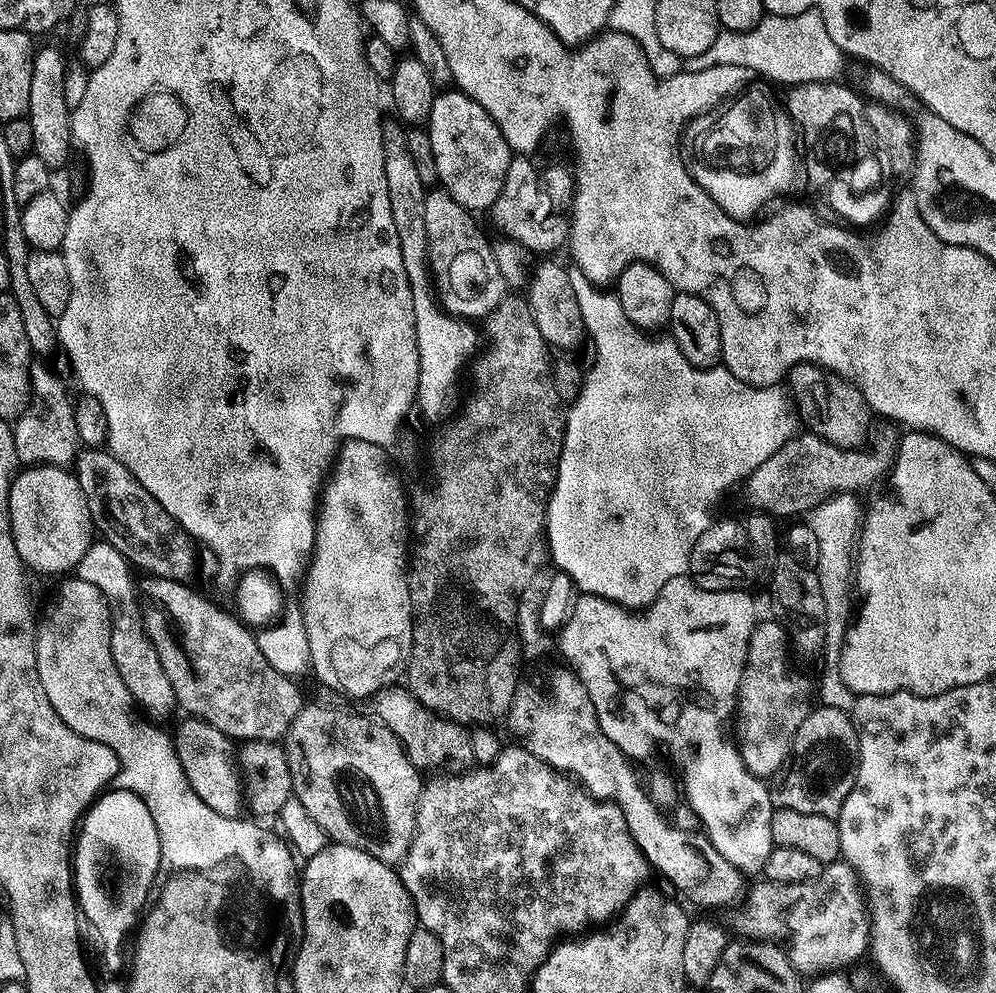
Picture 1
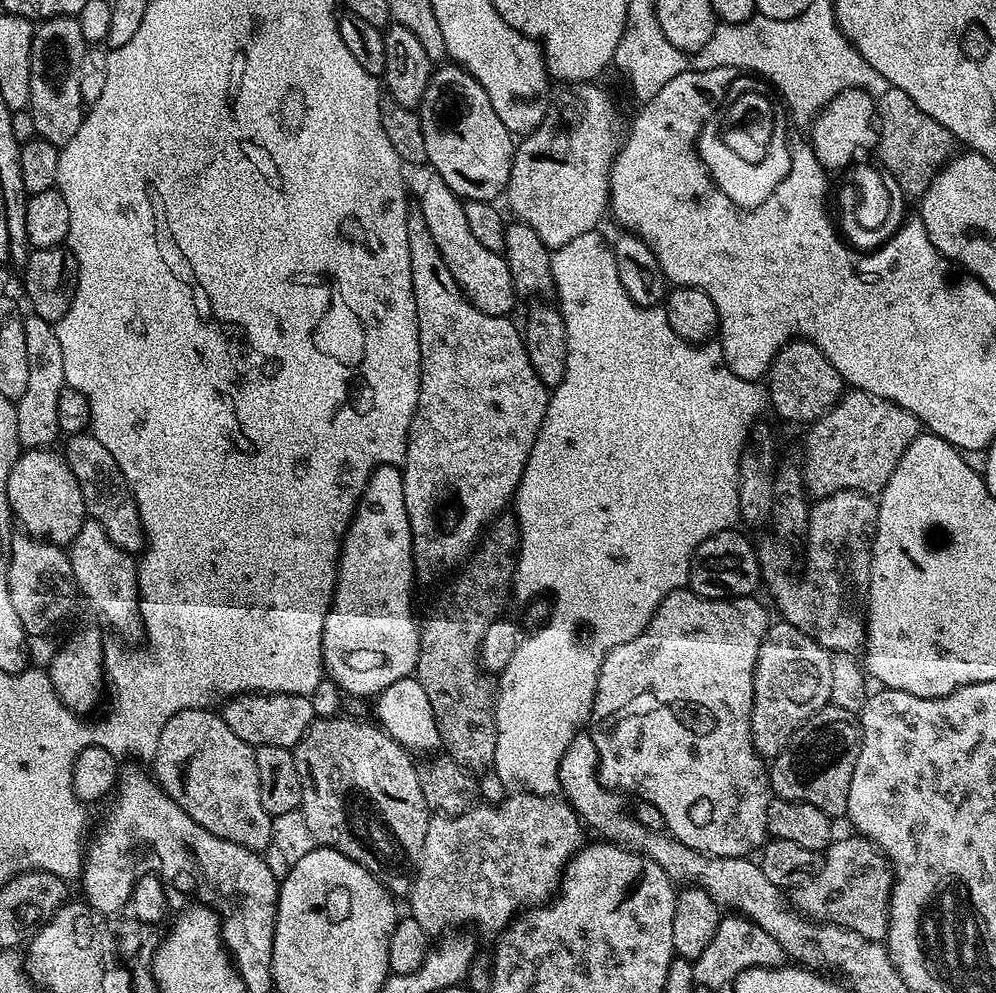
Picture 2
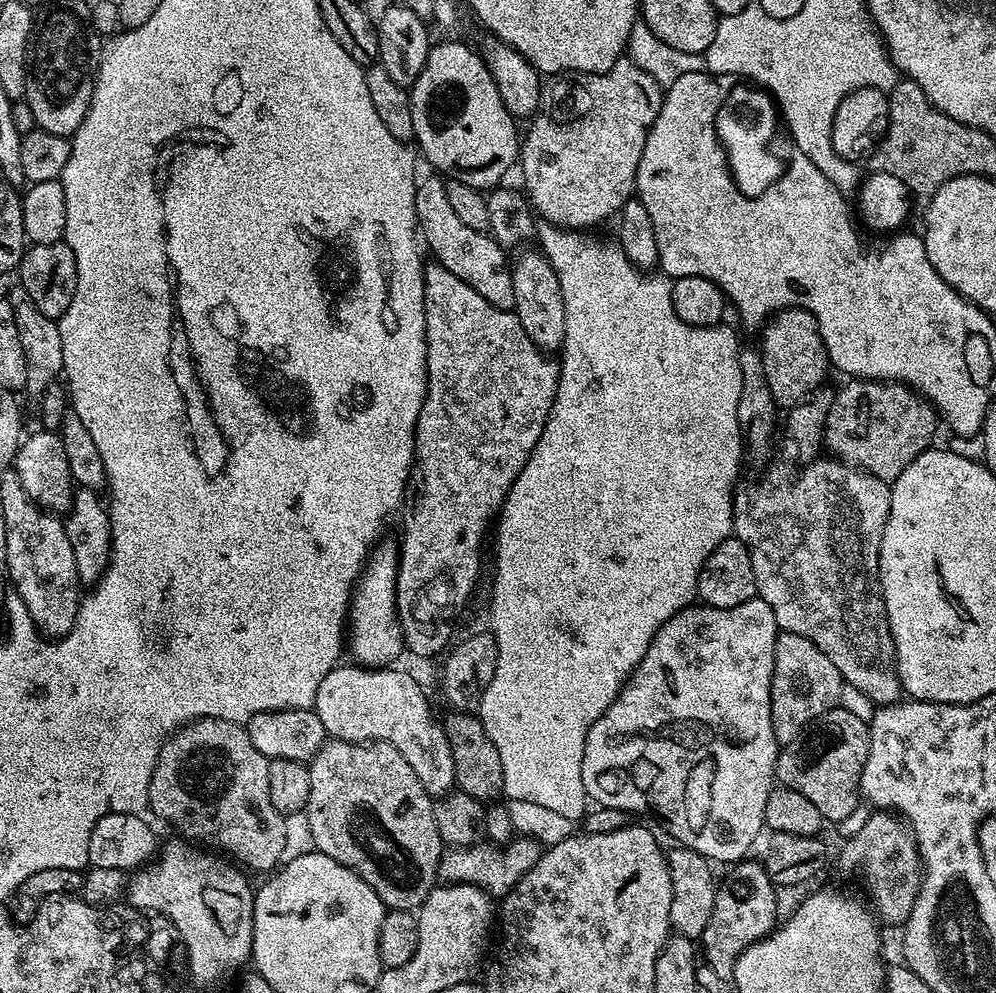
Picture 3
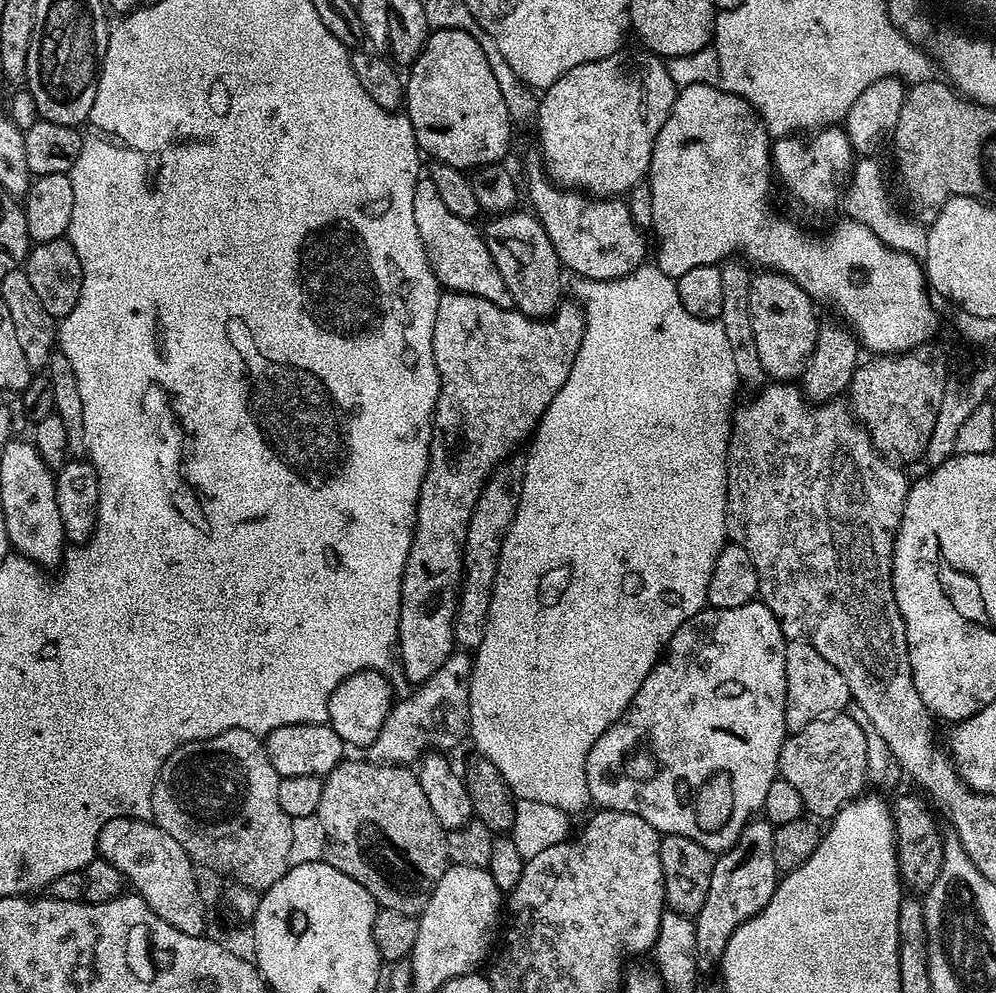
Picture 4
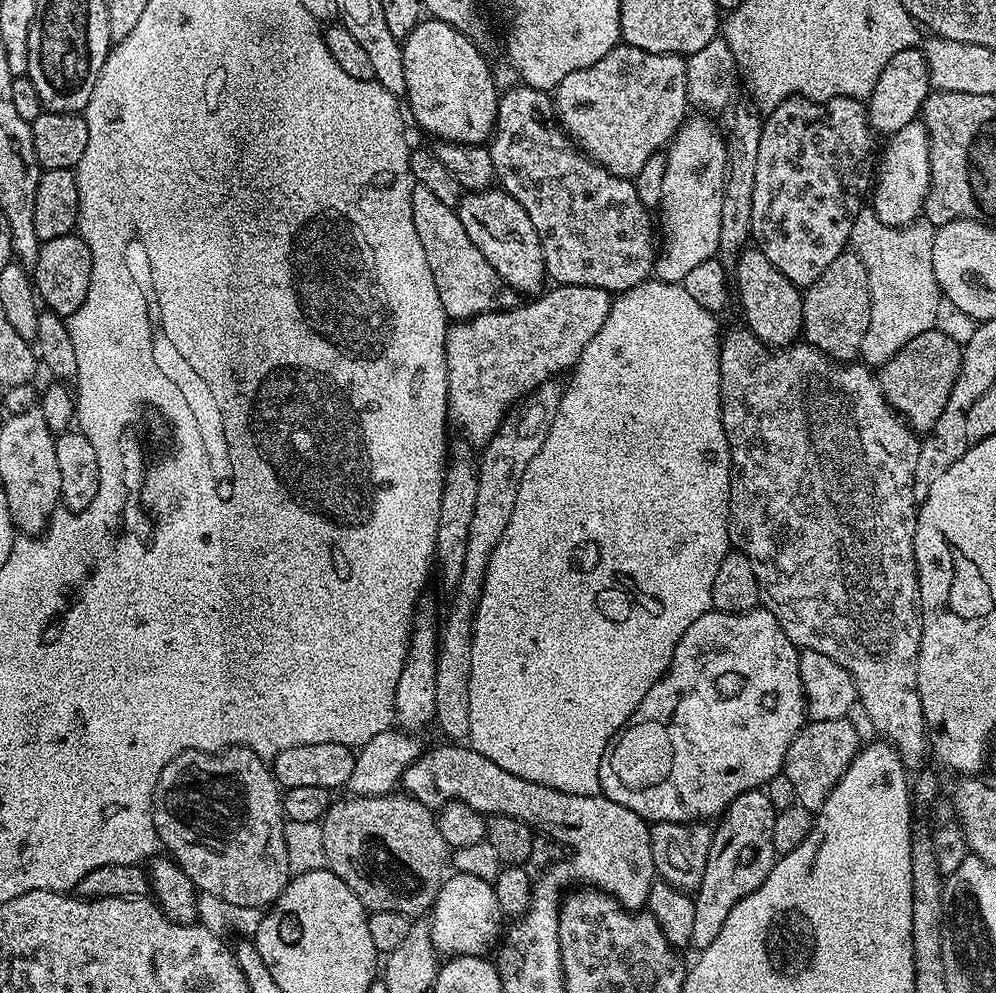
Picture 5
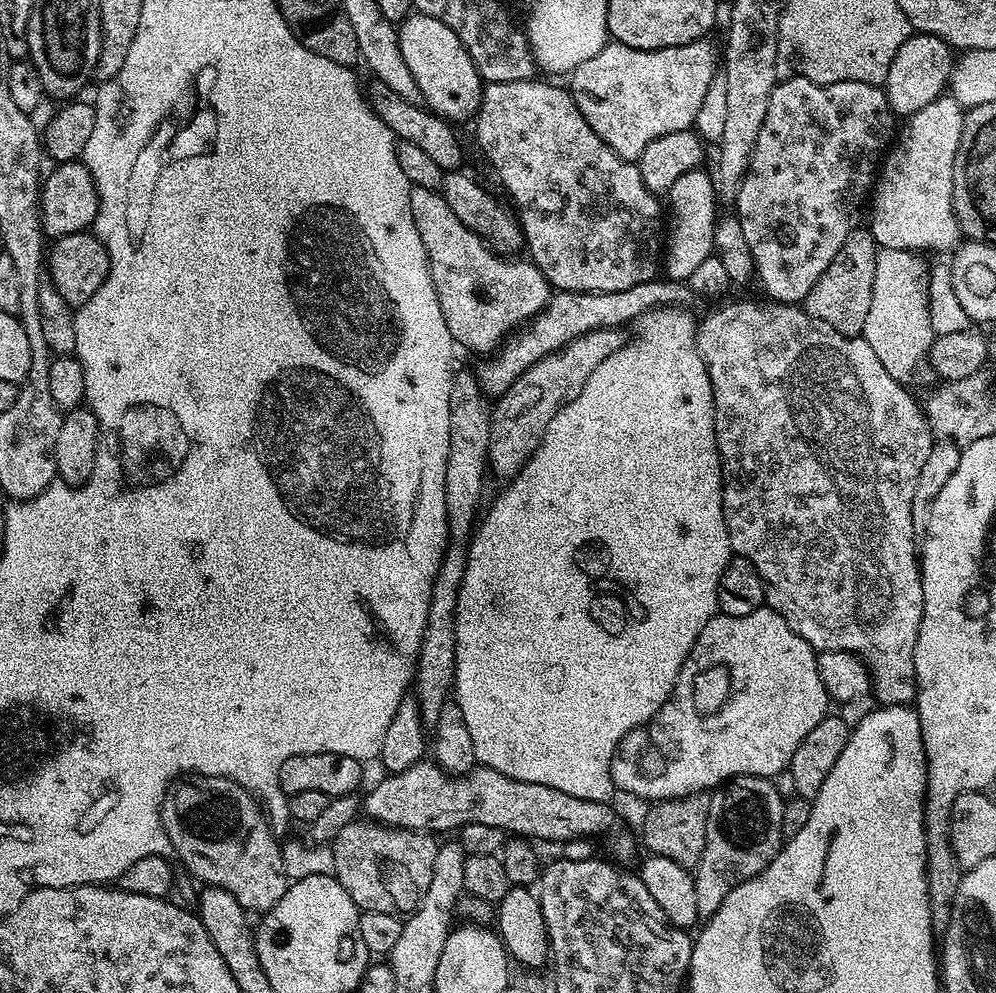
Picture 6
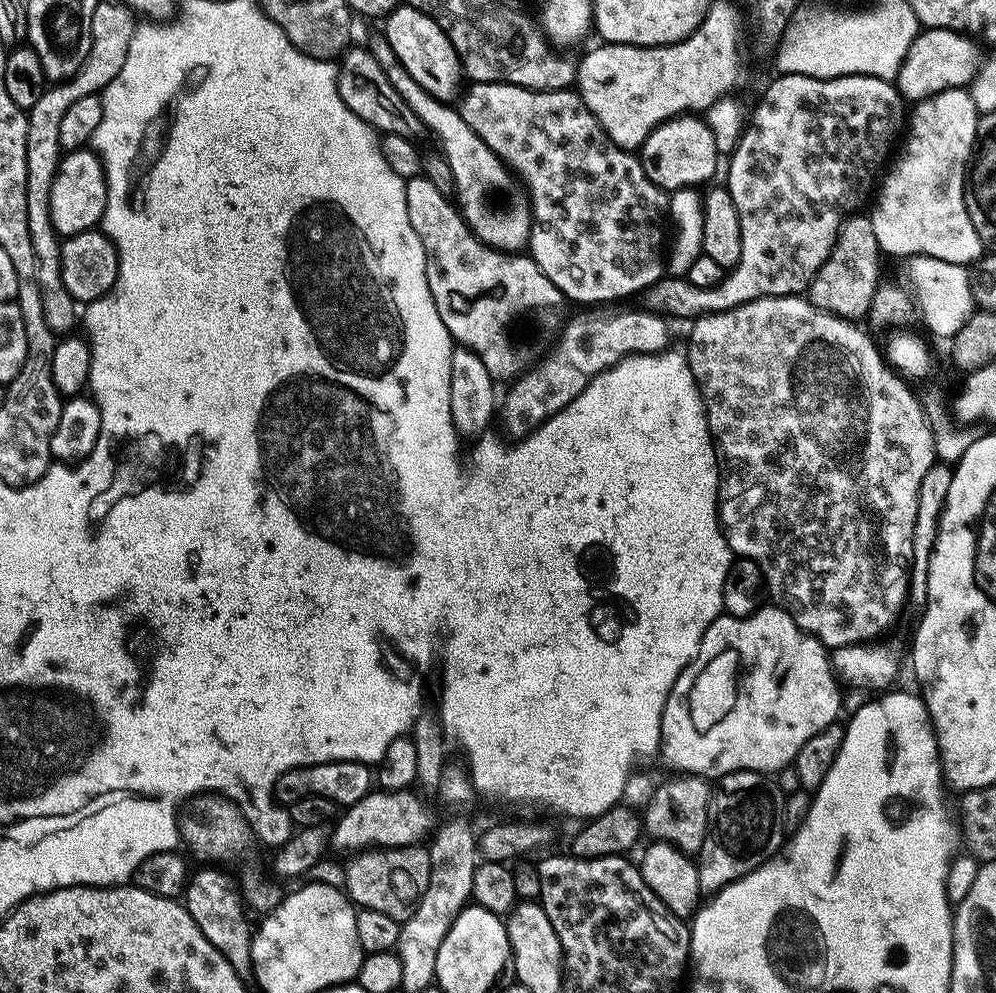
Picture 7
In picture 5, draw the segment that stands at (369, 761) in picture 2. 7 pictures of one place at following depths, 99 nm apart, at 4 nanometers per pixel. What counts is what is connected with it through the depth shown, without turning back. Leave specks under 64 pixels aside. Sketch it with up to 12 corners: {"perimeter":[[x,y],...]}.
{"perimeter":[[349,795],[321,823],[328,871],[368,912],[416,918],[450,849],[410,795]]}

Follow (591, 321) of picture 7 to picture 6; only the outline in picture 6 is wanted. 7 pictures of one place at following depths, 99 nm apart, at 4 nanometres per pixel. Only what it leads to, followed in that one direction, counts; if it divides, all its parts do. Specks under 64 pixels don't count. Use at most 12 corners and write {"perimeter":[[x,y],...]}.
{"perimeter":[[599,328],[534,362],[491,405],[488,464],[503,478],[626,343]]}

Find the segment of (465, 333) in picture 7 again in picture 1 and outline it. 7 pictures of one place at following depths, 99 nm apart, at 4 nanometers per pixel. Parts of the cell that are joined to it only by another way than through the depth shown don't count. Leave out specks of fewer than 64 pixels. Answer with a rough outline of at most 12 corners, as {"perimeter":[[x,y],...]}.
{"perimeter":[[426,198],[428,267],[443,311],[483,318],[506,285],[477,217]]}

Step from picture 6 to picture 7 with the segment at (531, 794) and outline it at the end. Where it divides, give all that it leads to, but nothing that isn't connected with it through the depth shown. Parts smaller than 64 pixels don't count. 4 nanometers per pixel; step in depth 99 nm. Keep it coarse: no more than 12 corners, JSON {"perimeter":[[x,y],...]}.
{"perimeter":[[373,790],[339,813],[330,844],[411,848],[433,831],[415,791]]}

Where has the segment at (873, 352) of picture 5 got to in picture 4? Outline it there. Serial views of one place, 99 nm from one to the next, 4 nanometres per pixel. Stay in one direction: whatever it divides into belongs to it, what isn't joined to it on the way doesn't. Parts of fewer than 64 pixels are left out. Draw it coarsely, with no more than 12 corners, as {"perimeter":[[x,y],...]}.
{"perimeter":[[857,163],[843,215],[923,257],[928,229],[892,208],[879,166]]}

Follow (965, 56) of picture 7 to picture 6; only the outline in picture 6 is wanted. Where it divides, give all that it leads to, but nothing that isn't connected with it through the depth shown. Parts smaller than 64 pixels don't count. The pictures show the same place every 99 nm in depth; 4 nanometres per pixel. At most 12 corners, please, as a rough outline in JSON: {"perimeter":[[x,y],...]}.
{"perimeter":[[909,35],[883,85],[892,112],[907,118],[951,79],[944,40]]}

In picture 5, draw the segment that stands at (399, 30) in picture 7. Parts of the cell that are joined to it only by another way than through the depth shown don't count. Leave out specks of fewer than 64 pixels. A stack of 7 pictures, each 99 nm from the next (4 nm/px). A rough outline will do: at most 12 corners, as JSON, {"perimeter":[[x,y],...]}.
{"perimeter":[[441,20],[402,41],[406,108],[437,141],[484,144],[489,57]]}

